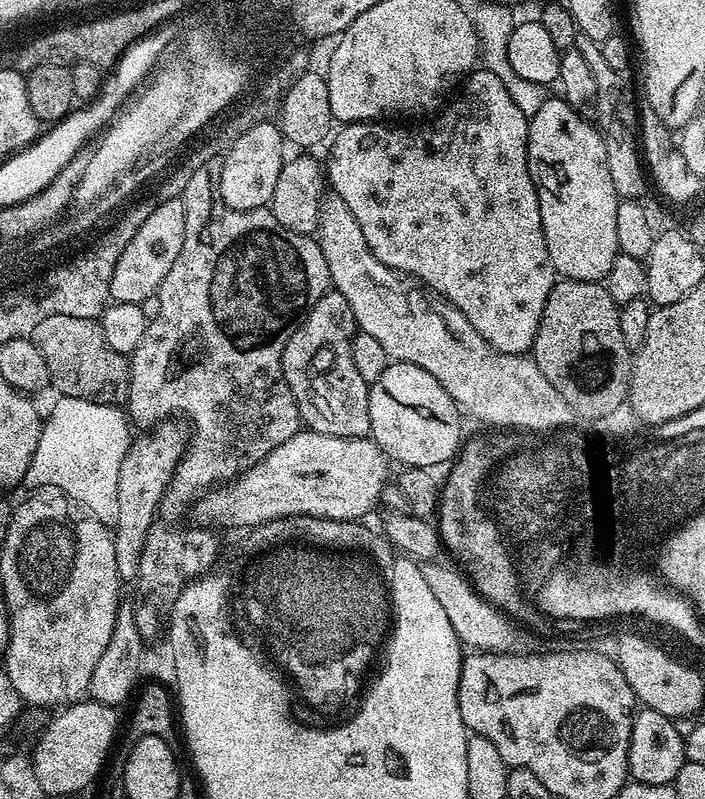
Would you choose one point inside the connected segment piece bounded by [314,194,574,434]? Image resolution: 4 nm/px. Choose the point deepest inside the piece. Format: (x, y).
(507, 390)

